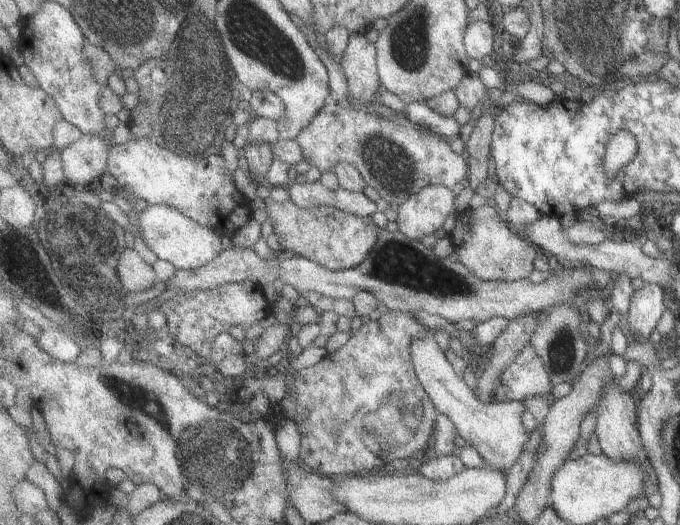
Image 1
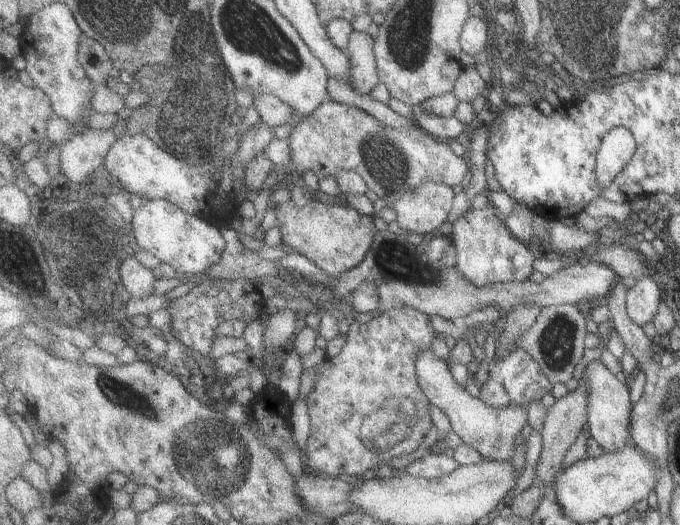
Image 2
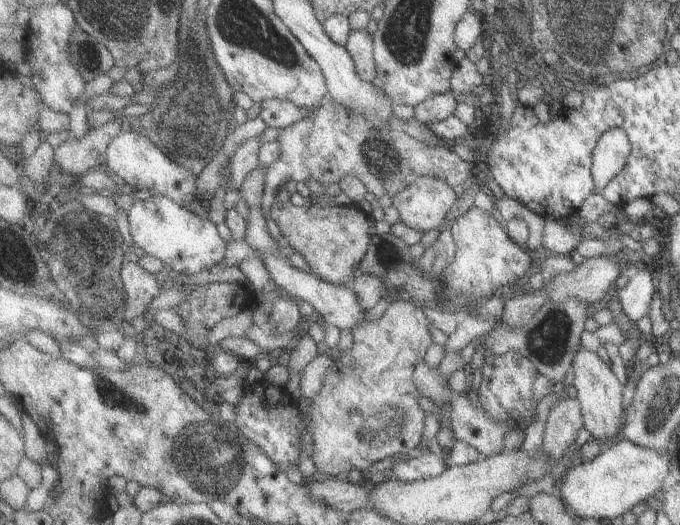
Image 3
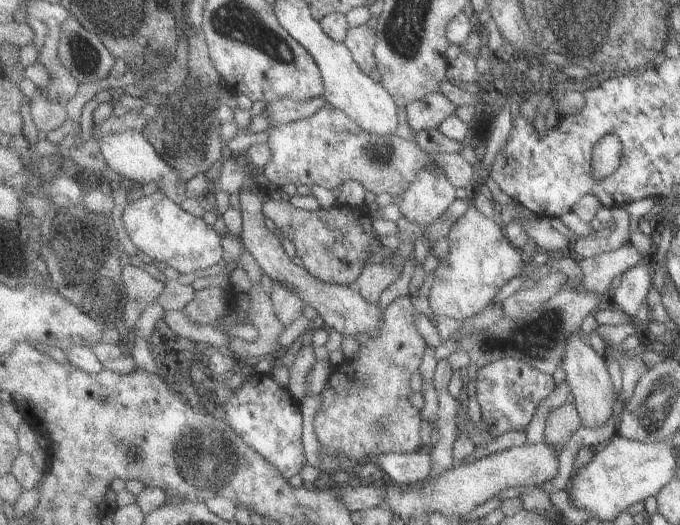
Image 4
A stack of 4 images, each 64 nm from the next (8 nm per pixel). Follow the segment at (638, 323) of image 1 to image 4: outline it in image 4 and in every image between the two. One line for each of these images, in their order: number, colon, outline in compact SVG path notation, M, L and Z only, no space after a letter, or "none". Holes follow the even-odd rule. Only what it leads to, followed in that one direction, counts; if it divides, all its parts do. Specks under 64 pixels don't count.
2: M637 276L635 284L625 294L629 318L639 326L651 322L653 316L657 314L661 298L663 298L663 292L651 276Z
3: M639 264L629 274L629 282L621 290L615 290L613 294L617 296L627 318L633 324L637 324L637 320L641 320L645 314L649 314L655 292L657 292L657 286L655 286L655 278L651 276L649 266Z
4: M649 262L641 266L631 266L619 276L619 286L609 294L609 300L615 300L615 306L619 306L627 316L635 318L641 304L647 300L653 278L655 276Z

